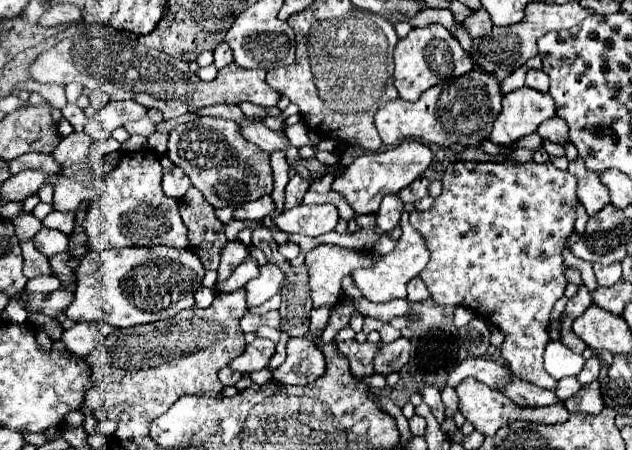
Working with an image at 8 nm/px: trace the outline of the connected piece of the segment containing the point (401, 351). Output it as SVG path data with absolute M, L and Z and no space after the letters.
M398 337L396 341L382 345L374 357L374 369L380 375L388 375L392 371L400 371L410 359L410 341L406 337Z

